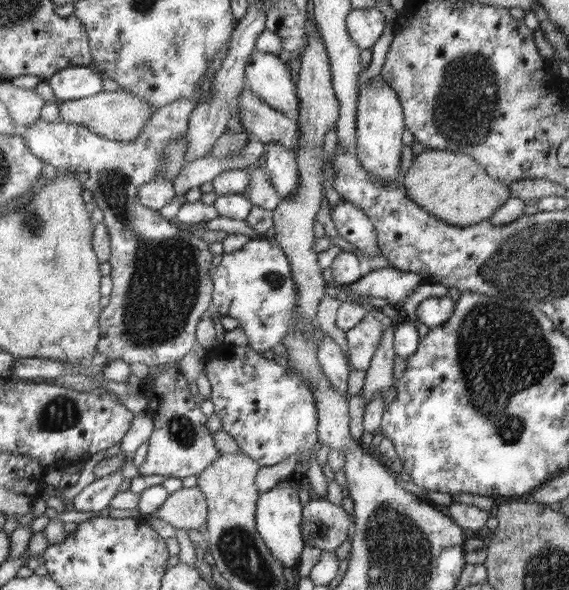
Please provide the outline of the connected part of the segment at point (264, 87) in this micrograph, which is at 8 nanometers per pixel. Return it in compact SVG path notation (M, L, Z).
M255 51L246 65L246 77L251 91L281 113L293 111L299 117L296 85L291 80L288 62L273 53Z

